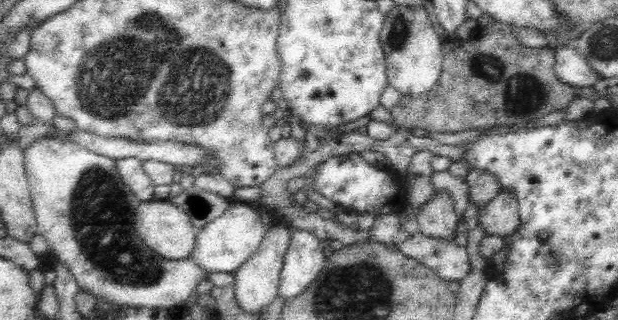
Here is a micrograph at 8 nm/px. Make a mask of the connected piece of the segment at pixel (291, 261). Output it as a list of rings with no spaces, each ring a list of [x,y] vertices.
[[[294,229],[283,256],[280,272],[279,297],[291,300],[307,290],[325,262],[324,243],[307,230]]]

